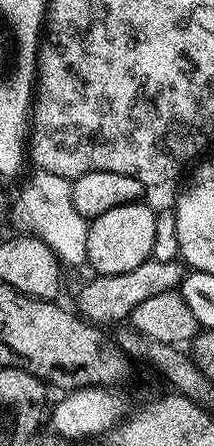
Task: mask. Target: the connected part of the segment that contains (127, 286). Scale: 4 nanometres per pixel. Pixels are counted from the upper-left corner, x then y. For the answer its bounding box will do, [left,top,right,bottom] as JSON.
[80,258,187,325]

